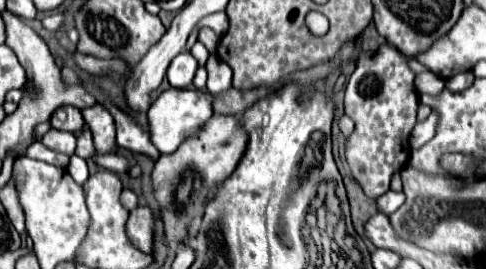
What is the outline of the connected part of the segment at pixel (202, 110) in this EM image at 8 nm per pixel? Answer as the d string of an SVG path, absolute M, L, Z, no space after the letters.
M167 89L163 91L147 111L149 117L149 133L151 141L159 149L159 153L173 153L185 139L195 135L211 117L213 117L213 101L209 93L199 89Z

